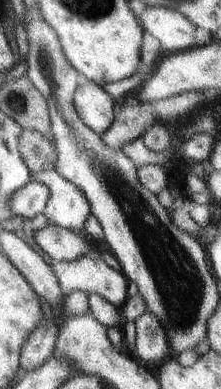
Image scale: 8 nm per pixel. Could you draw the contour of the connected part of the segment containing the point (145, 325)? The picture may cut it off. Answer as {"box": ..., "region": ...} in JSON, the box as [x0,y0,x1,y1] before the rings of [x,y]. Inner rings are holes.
{"box":[135,312,172,365],"region":[[[144,312],[135,321],[135,328],[137,328],[135,356],[147,363],[163,365],[168,361],[169,353],[172,354],[172,351],[164,335],[165,331],[150,312]]]}

